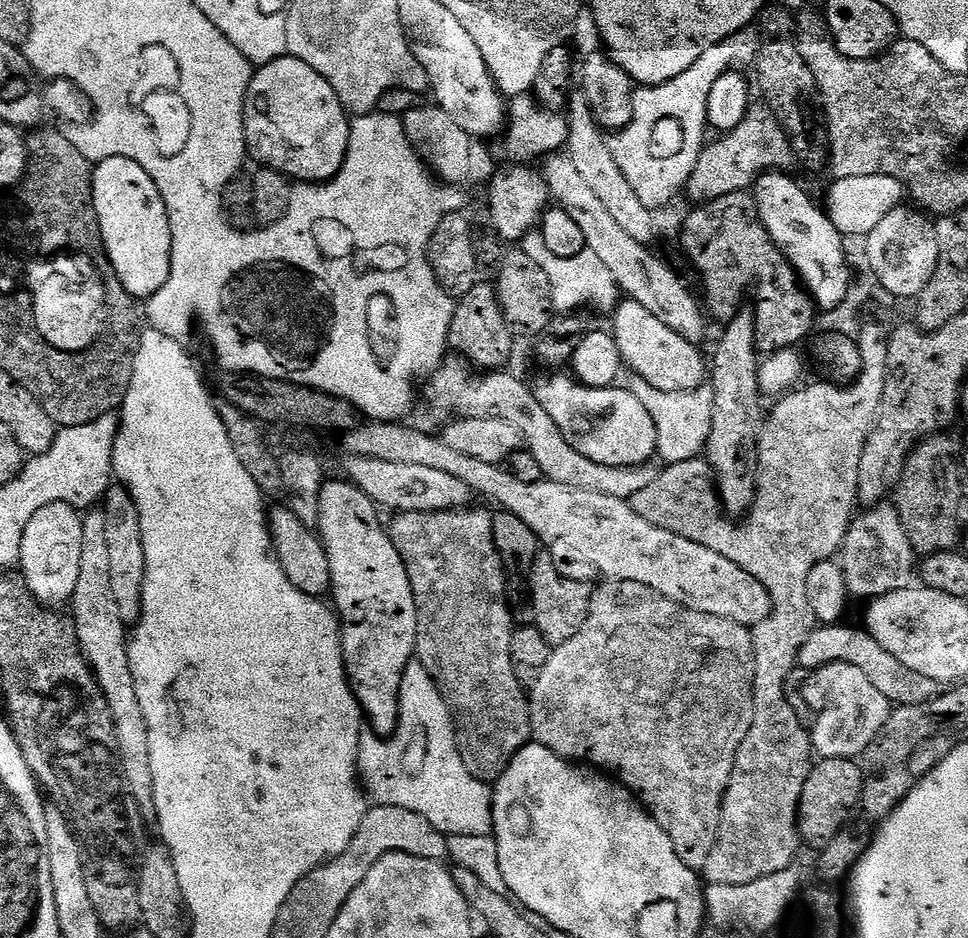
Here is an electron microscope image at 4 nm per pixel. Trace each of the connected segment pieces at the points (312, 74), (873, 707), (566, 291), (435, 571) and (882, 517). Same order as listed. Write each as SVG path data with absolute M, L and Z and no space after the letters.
M289 54L279 56L269 64L259 65L253 71L244 103L244 133L248 156L256 159L257 165L281 172L292 182L323 184L340 173L344 159L348 156L350 116L344 111L330 82L326 82L326 78L322 78L322 74L314 70L314 66L306 66L306 62Z
M831 664L815 669L811 676L812 681L804 688L804 700L816 711L816 721L810 724L815 755L826 760L860 758L891 718L892 701L872 685L858 666Z
M539 231L529 232L524 237L522 249L546 270L553 288L553 304L557 313L576 314L587 309L584 308L587 304L593 304L600 312L612 314L617 311L622 300L621 290L615 282L614 275L602 264L601 259L589 250L574 258L558 258L558 254L554 254L546 246L546 242L541 238Z
M476 507L450 512L401 512L393 515L390 535L406 566L406 574L410 574L410 586L418 606L415 659L435 678L454 713L460 753L470 774L485 782L495 782L506 766L510 766L514 754L532 740L532 723L529 693L514 674L514 662L510 662L514 623L512 608L508 605L509 577L494 546L493 513Z
M891 503L877 504L865 516L857 515L849 528L844 547L838 556L840 569L846 574L849 597L863 602L894 594L913 583L912 571L917 571L916 549L902 524L900 511Z

